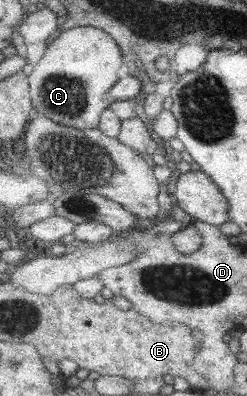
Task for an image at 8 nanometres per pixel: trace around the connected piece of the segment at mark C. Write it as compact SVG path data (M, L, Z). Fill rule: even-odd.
M73 26L61 33L48 47L45 55L33 68L29 76L31 97L36 115L50 118L60 125L79 129L93 129L101 125L102 114L110 103L105 103L106 94L118 83L118 72L124 66L120 46L104 30L92 26Z

